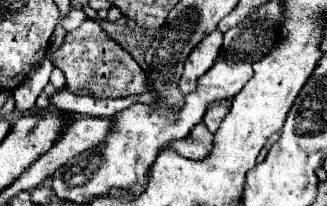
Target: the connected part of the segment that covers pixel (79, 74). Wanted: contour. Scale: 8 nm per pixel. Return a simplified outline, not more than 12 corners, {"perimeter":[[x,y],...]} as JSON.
{"perimeter":[[93,19],[49,53],[67,89],[147,91],[143,69]]}

